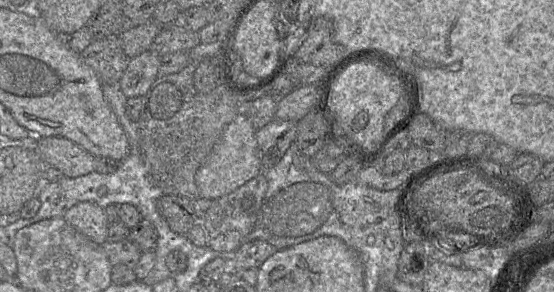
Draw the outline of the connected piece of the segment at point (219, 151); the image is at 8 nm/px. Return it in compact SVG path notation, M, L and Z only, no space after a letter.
M238 114L224 129L207 160L195 174L199 197L210 200L237 189L262 172L256 130L247 115Z

